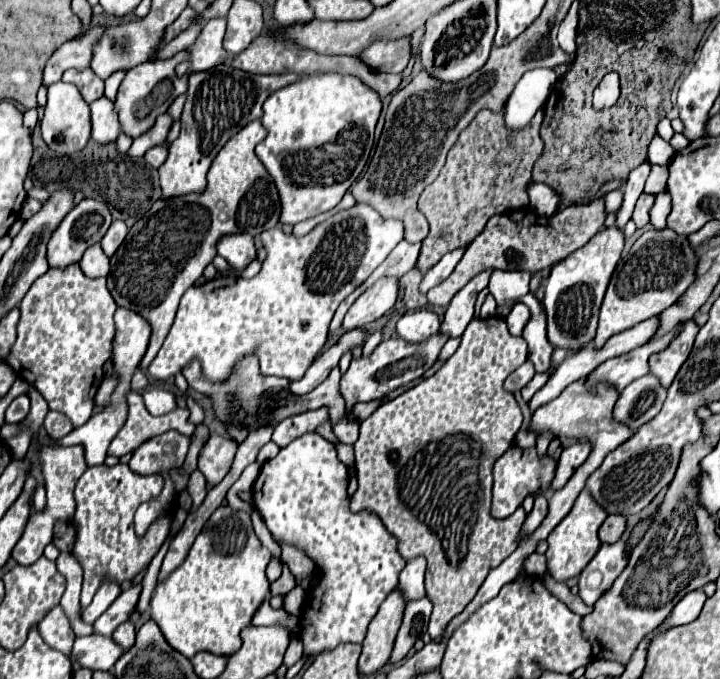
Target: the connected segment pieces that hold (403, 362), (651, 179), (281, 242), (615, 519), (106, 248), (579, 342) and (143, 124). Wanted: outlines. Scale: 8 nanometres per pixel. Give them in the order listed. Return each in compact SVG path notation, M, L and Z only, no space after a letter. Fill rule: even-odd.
M435 334L425 344L405 344L399 338L397 340L383 340L373 350L373 354L369 358L353 360L349 370L341 378L341 394L345 396L347 408L351 410L351 406L355 402L369 402L375 398L383 398L389 392L397 390L399 386L421 378L435 364L445 342L447 342L447 336L441 336L441 334Z
M652 165L651 172L644 186L644 192L658 194L665 191L667 188L668 175L668 167Z
M355 204L349 210L337 212L335 216L317 224L305 236L285 234L281 228L261 232L261 242L267 250L261 272L251 280L225 278L191 286L181 298L171 332L147 370L149 376L155 380L167 380L181 374L183 368L187 368L193 360L199 360L203 376L213 384L221 384L233 374L233 368L239 360L255 354L263 374L301 380L327 340L327 328L337 306L369 278L369 274L401 240L403 224L397 220L383 220L369 204Z
M611 514L607 516L607 520L601 524L599 528L599 538L601 542L615 542L621 538L625 530L625 516L617 516L617 514Z
M113 220L111 228L107 230L107 234L105 234L103 240L101 240L103 252L105 252L107 256L113 256L115 250L117 250L117 248L121 246L121 242L125 240L125 236L127 236L127 226L125 226L125 222L123 222L123 220Z
M609 226L599 230L585 246L581 246L551 268L543 304L547 312L547 338L553 346L583 348L595 338L599 306L611 280L611 274L621 260L623 246L623 230L617 226Z
M181 50L181 52L177 52L175 56L171 56L169 60L153 60L153 62L149 62L149 64L143 62L143 64L139 64L139 66L135 66L133 70L127 72L125 80L123 80L121 86L119 86L119 94L117 94L117 100L115 100L115 102L117 102L117 112L119 112L119 122L121 122L121 128L125 130L125 134L137 138L137 136L141 136L143 132L147 132L147 130L153 126L155 118L157 118L159 114L167 112L169 104L171 104L179 94L185 94L185 92L187 92L187 76L177 76L177 72L175 72L177 64L181 64L185 58L187 58L187 52ZM165 78L169 78L169 80L173 82L173 92L171 92L171 96L169 96L161 106L153 108L145 118L139 118L139 116L137 116L137 106L139 106L139 102L145 100L145 98L151 94L151 90L155 88L155 84L159 84L159 82L165 80Z

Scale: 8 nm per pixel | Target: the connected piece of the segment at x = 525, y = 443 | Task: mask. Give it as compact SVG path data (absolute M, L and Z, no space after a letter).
M521 430L521 432L517 432L517 436L515 436L515 444L517 444L519 448L523 448L523 450L533 448L535 442L537 442L537 436L533 436L529 430Z

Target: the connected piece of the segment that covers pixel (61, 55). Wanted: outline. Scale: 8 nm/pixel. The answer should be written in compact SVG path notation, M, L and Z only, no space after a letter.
M97 24L97 26L91 26L83 36L75 36L67 40L63 46L59 46L53 52L53 56L47 60L43 84L49 86L53 82L59 82L63 72L69 68L77 68L77 70L89 68L93 58L93 48L101 40L103 32L105 32L103 24Z

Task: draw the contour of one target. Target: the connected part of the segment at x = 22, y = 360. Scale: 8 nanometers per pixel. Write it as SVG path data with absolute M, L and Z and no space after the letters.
M79 264L49 268L33 282L19 308L21 320L17 326L17 342L13 344L7 364L17 372L17 376L25 378L41 392L51 410L65 414L75 428L83 426L93 414L93 398L99 384L103 382L103 362L111 356L111 340L115 332L113 314L117 304L105 286L105 278L87 278Z

